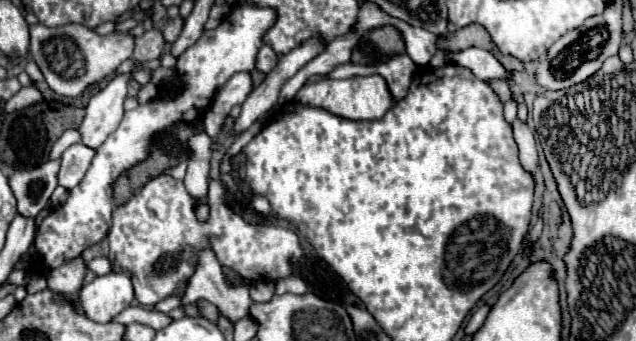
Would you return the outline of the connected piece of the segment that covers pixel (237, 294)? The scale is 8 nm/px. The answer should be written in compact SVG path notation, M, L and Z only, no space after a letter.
M210 248L198 252L196 270L190 278L190 286L184 294L182 304L192 304L200 298L216 304L222 310L222 314L226 314L230 320L246 318L248 308L252 304L252 298L244 284L236 288L226 284L222 266Z

